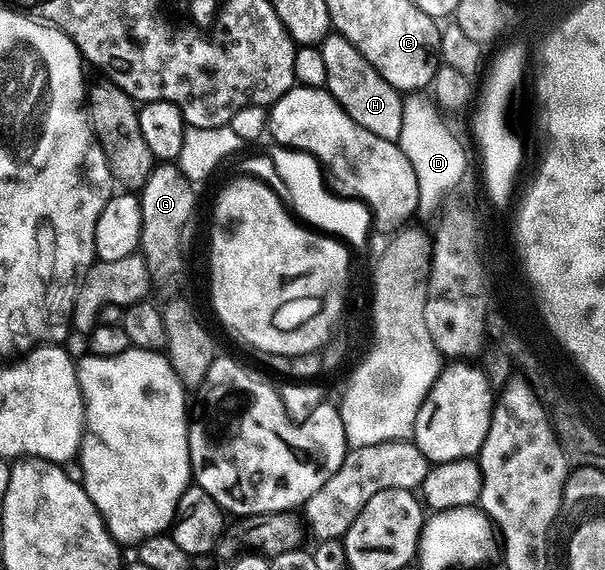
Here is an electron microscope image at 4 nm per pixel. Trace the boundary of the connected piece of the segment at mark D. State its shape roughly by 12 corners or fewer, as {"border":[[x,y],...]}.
{"border":[[412,94],[398,143],[419,211],[441,207],[470,163],[431,99]]}

